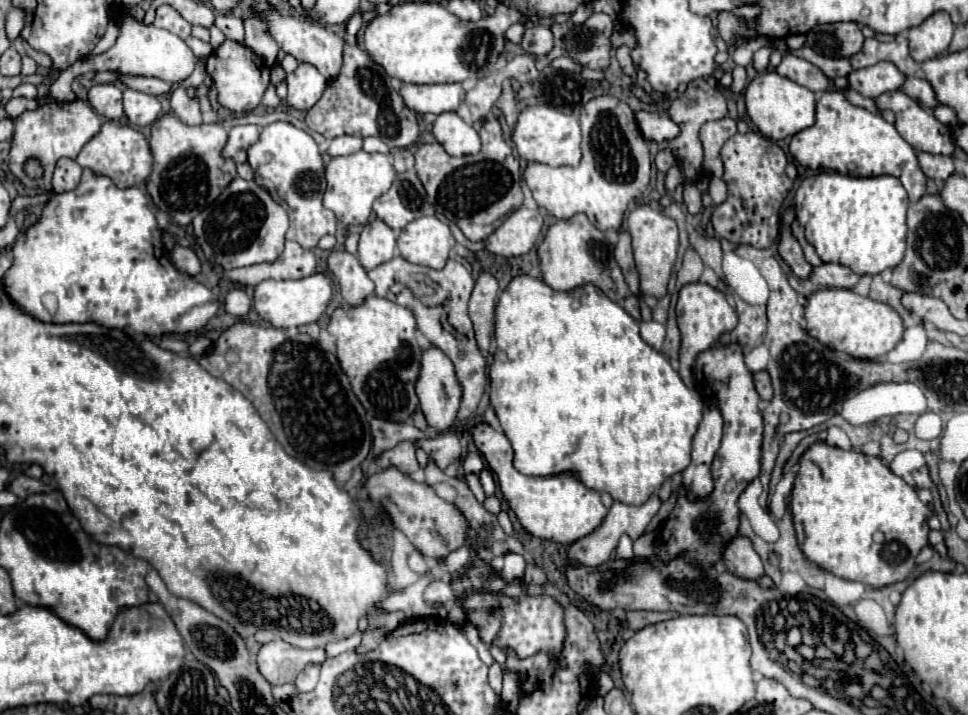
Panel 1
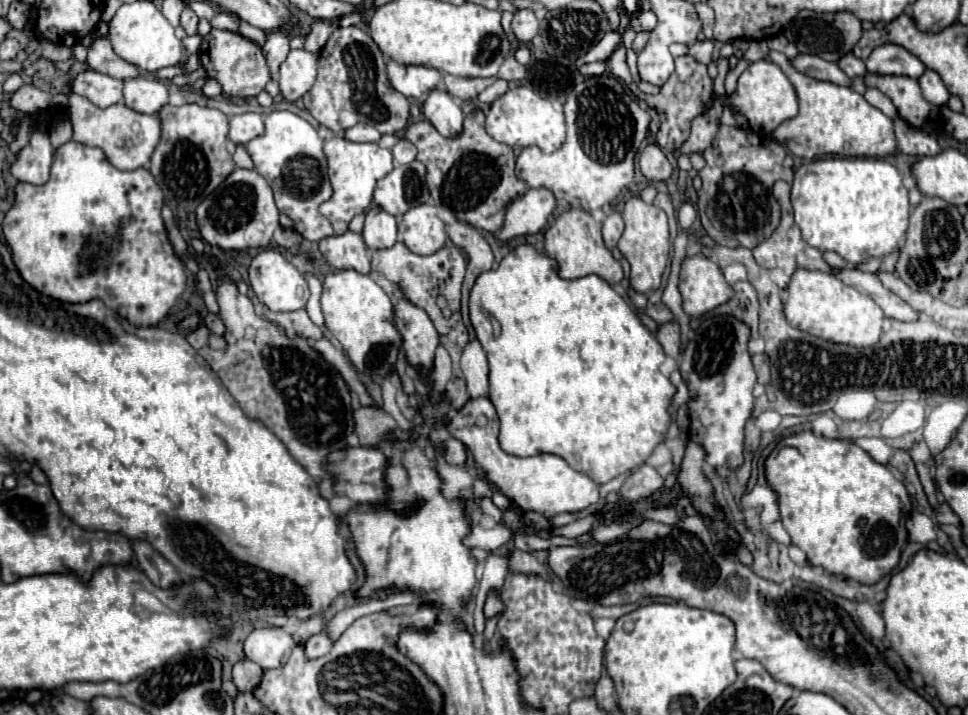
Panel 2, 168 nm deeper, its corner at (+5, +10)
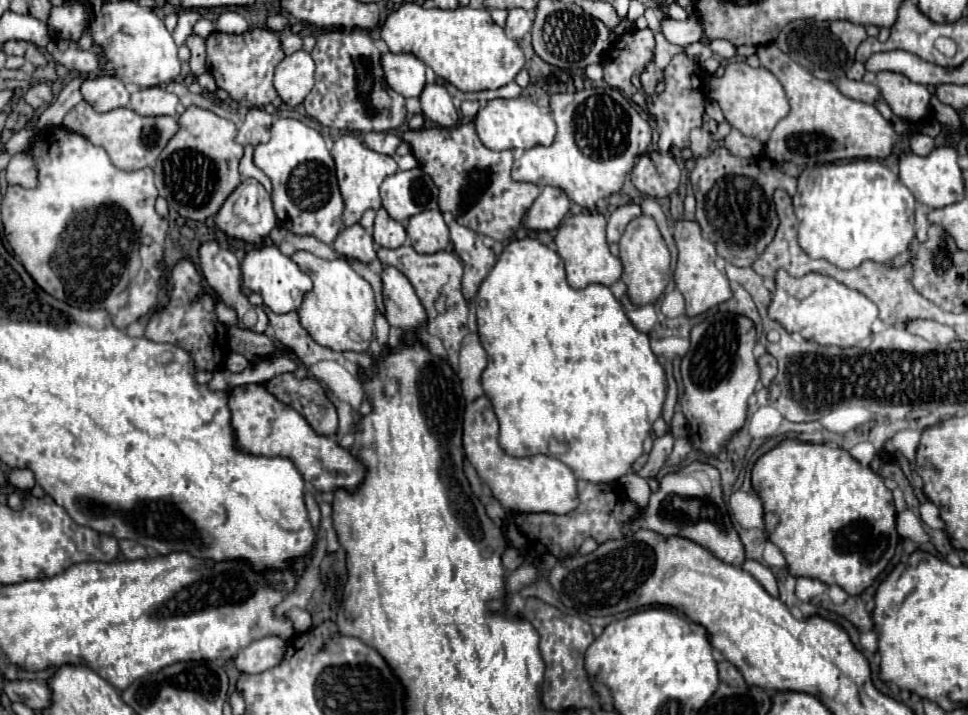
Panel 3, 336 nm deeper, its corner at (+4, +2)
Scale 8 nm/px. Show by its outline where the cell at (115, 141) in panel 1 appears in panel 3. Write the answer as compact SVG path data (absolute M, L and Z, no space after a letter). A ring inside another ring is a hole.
M85 101L77 103L63 119L65 129L73 129L75 133L81 133L87 137L93 145L99 145L107 151L113 165L119 169L141 169L145 165L155 165L157 157L165 149L167 141L179 131L177 117L143 117L127 107L119 107L107 113L97 113L93 107Z

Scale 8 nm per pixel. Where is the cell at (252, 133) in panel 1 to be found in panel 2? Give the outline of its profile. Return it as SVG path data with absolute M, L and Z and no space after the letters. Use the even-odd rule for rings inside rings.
M258 113L234 115L230 119L228 139L236 145L246 145L250 139L258 137L260 133L264 133L264 123L262 123L262 115L258 115Z

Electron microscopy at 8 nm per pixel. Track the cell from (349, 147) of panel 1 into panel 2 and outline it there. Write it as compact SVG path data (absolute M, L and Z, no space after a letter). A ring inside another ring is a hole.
M358 123L358 125L354 125L354 127L350 127L350 129L344 131L344 139L348 139L348 141L370 141L370 143L376 143L380 139L380 133L374 127L366 125L366 123Z

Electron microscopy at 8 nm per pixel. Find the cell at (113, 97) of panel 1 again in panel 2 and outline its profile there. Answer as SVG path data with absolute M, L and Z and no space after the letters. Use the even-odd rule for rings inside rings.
M82 71L72 81L72 93L88 97L94 105L108 107L122 101L122 87L120 79L108 77L98 71Z

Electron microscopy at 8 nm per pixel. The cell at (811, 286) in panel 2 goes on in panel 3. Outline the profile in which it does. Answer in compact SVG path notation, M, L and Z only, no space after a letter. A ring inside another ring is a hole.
M779 269L775 275L775 293L769 303L769 317L781 323L789 333L799 333L819 345L853 347L871 335L871 325L877 319L877 305L833 277L821 273L791 277Z

